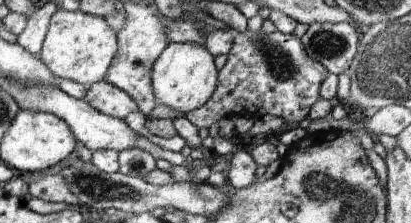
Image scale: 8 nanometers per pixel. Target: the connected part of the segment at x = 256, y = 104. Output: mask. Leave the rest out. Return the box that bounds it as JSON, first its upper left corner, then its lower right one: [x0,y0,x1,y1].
[185,31,329,128]

